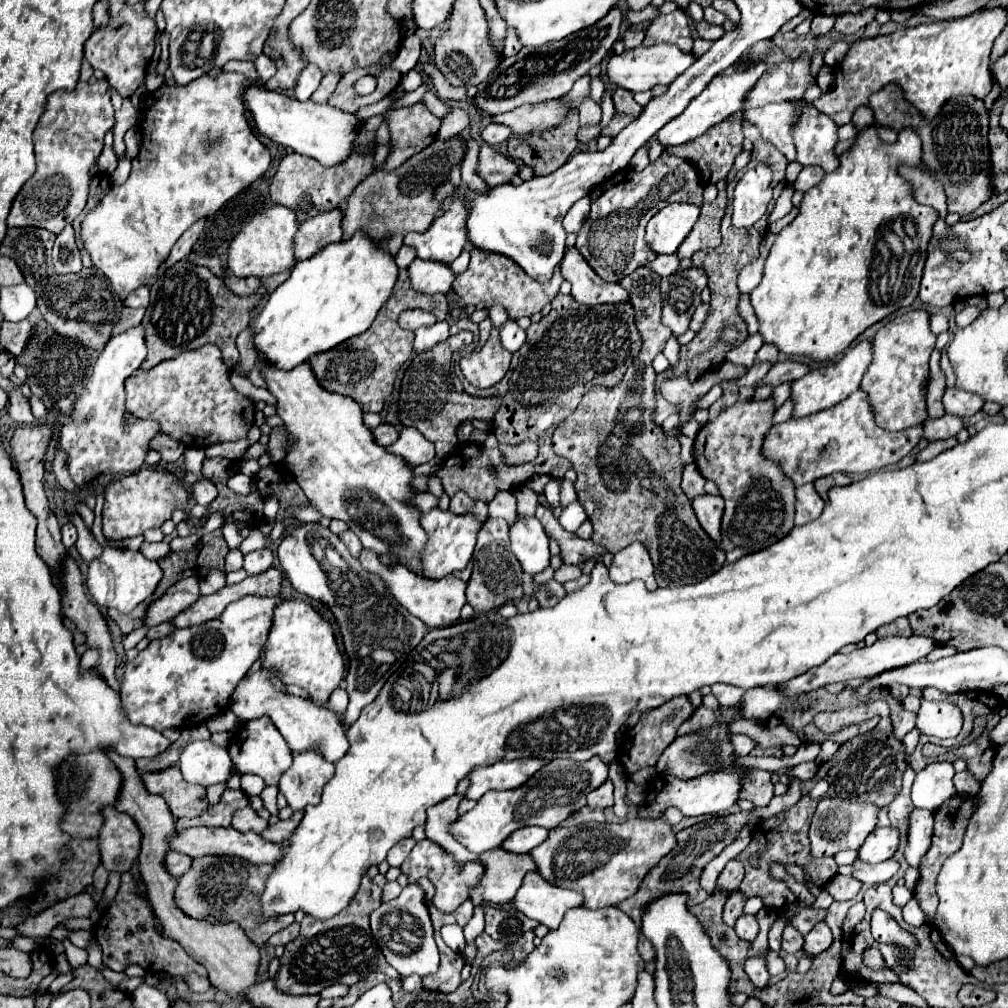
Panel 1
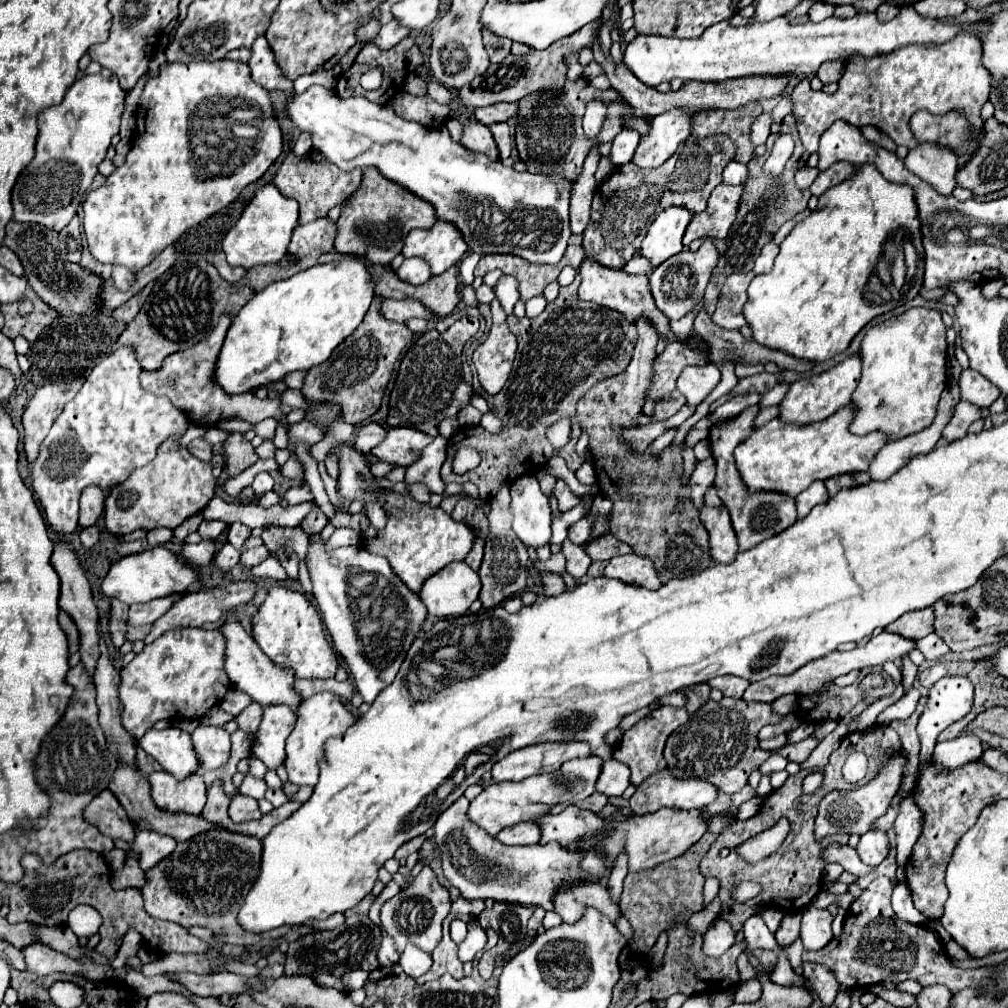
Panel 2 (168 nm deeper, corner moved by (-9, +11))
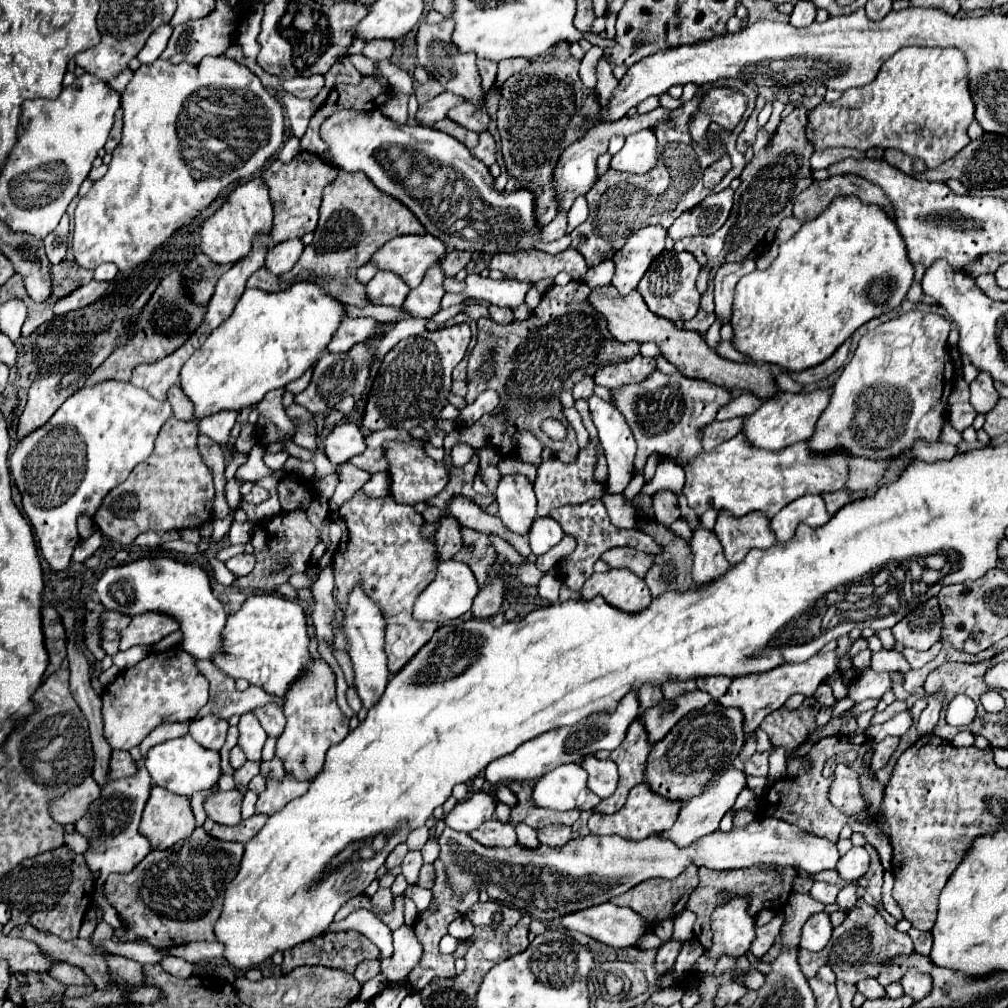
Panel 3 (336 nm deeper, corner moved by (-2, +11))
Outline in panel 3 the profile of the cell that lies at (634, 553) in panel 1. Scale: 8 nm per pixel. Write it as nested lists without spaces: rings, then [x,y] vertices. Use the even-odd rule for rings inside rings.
[[[628,569],[592,573],[592,577],[582,587],[582,597],[592,599],[596,595],[602,595],[610,605],[630,613],[644,609],[652,601],[644,579],[636,573],[630,573]]]

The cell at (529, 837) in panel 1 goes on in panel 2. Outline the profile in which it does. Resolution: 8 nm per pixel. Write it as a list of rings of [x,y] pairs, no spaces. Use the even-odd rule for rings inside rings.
[[[525,821],[509,829],[503,829],[495,837],[505,845],[533,845],[533,843],[539,843],[539,829],[535,823]]]

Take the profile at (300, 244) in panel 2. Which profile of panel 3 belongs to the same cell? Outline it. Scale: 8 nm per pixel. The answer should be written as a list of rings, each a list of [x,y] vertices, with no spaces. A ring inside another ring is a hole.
[[[288,239],[288,241],[276,243],[266,253],[266,267],[274,275],[284,275],[298,263],[298,257],[302,255],[302,251],[304,251],[302,239]]]

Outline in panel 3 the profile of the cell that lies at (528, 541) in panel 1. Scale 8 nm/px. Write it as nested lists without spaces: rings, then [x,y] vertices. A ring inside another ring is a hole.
[[[520,473],[504,475],[496,489],[496,497],[500,505],[498,517],[502,523],[516,535],[528,535],[538,509],[532,483]]]

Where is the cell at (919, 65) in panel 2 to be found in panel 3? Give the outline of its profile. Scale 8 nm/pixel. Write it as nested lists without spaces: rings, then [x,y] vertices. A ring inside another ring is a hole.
[[[902,47],[898,49],[880,69],[876,79],[866,87],[852,87],[842,93],[838,101],[816,105],[806,123],[806,139],[814,145],[816,151],[828,147],[852,147],[866,151],[870,147],[896,147],[910,157],[922,159],[928,169],[942,165],[962,151],[970,137],[966,133],[968,125],[974,119],[974,103],[968,89],[968,69],[966,59],[960,49],[940,49],[940,47]]]

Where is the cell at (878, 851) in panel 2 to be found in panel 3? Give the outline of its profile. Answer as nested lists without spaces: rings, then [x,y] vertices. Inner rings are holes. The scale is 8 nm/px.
[[[852,847],[846,855],[840,857],[836,871],[840,873],[842,879],[846,881],[856,881],[868,871],[870,865],[870,855],[864,847]]]

